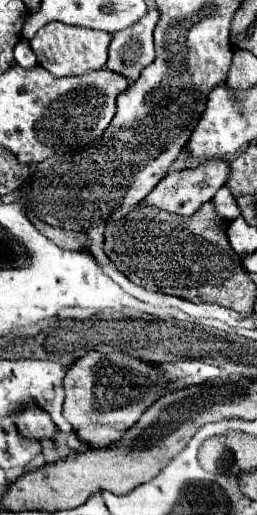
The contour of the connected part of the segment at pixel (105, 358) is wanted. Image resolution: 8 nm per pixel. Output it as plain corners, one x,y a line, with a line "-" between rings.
92,350
76,360
68,370
64,390
64,418
74,426
80,440
88,442
92,448
102,448
122,438
122,434
138,422
144,410
156,402
156,398
166,392
174,392
176,386
172,386
172,380
166,378
152,362
124,352
102,354

